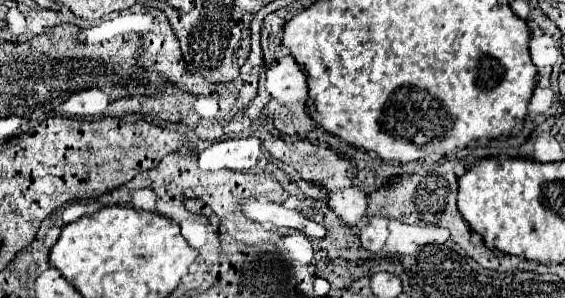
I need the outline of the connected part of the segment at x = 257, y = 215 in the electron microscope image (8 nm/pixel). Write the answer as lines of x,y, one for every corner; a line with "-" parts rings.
242,199
240,207
246,217
264,225
266,229
288,227
288,229
296,229
308,237
318,237
318,239
326,235
326,229
322,225
310,221
298,211
286,209
284,205
278,205
278,203
270,203
266,199

